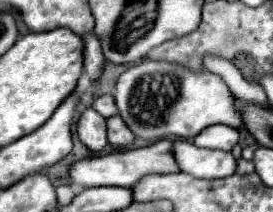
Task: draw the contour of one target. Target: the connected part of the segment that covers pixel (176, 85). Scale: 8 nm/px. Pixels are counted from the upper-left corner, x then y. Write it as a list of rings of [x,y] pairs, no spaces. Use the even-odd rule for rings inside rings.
[[[143,62],[123,72],[115,86],[119,116],[129,130],[145,140],[161,138],[195,138],[203,128],[227,124],[241,128],[241,114],[235,108],[235,96],[227,84],[209,70],[187,70],[173,62]]]

